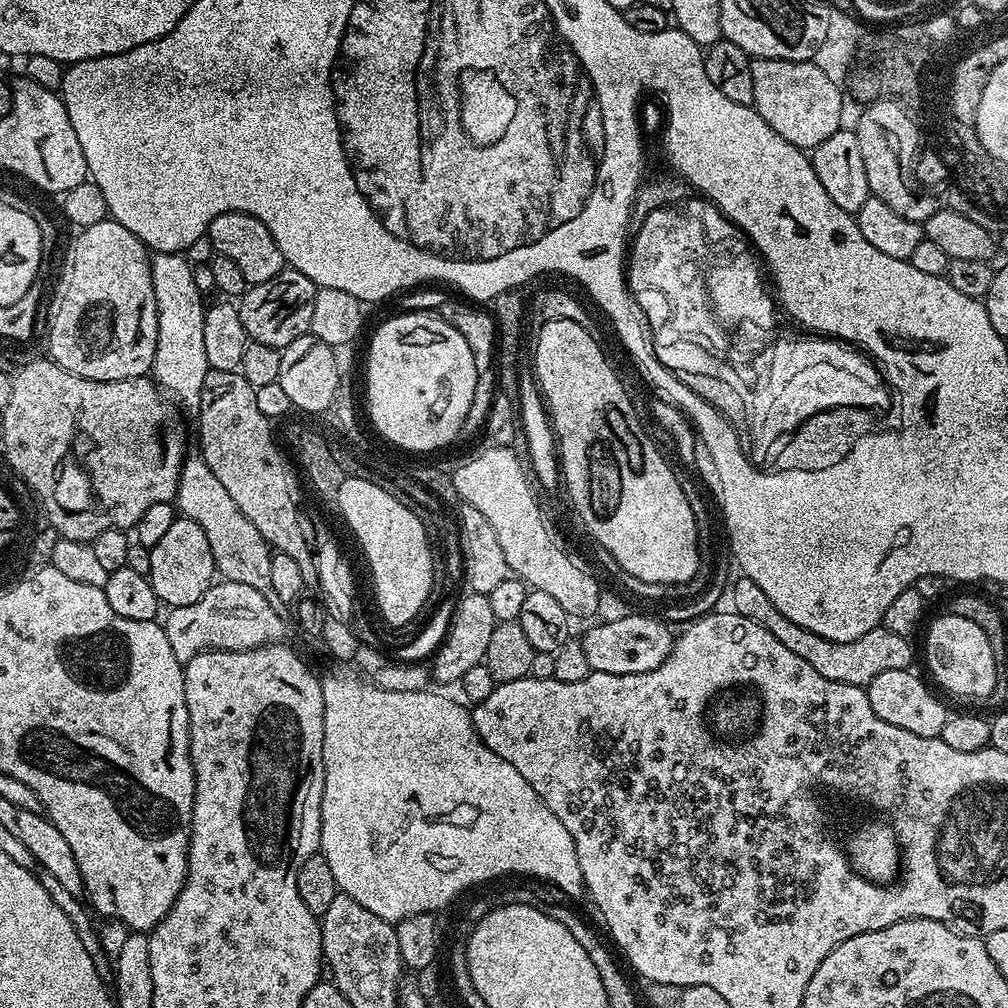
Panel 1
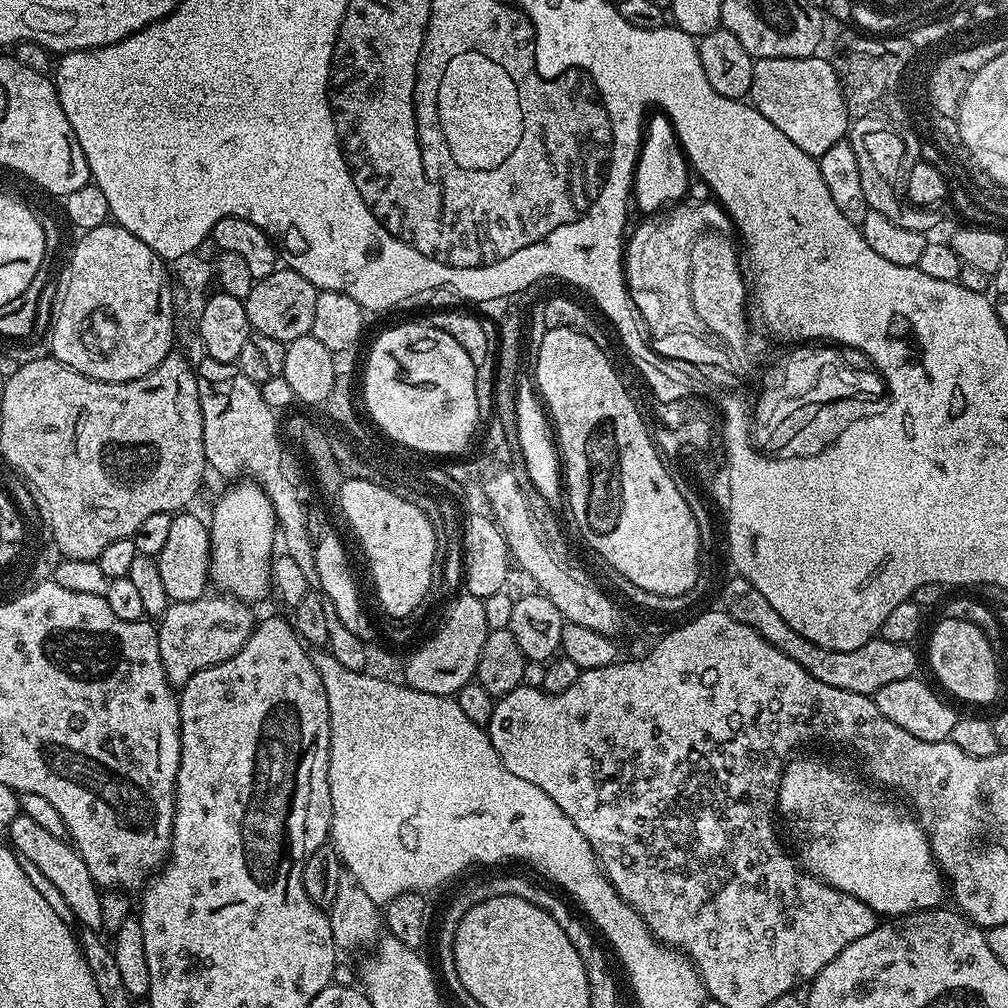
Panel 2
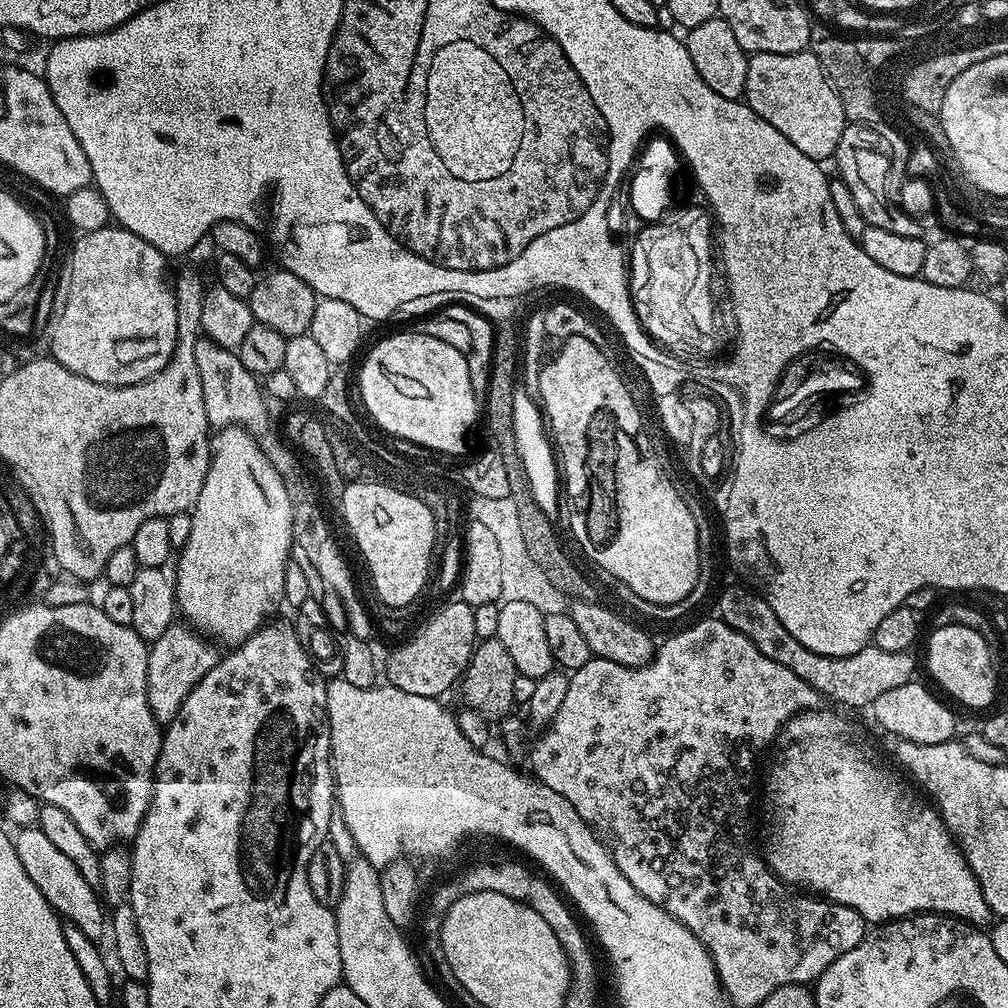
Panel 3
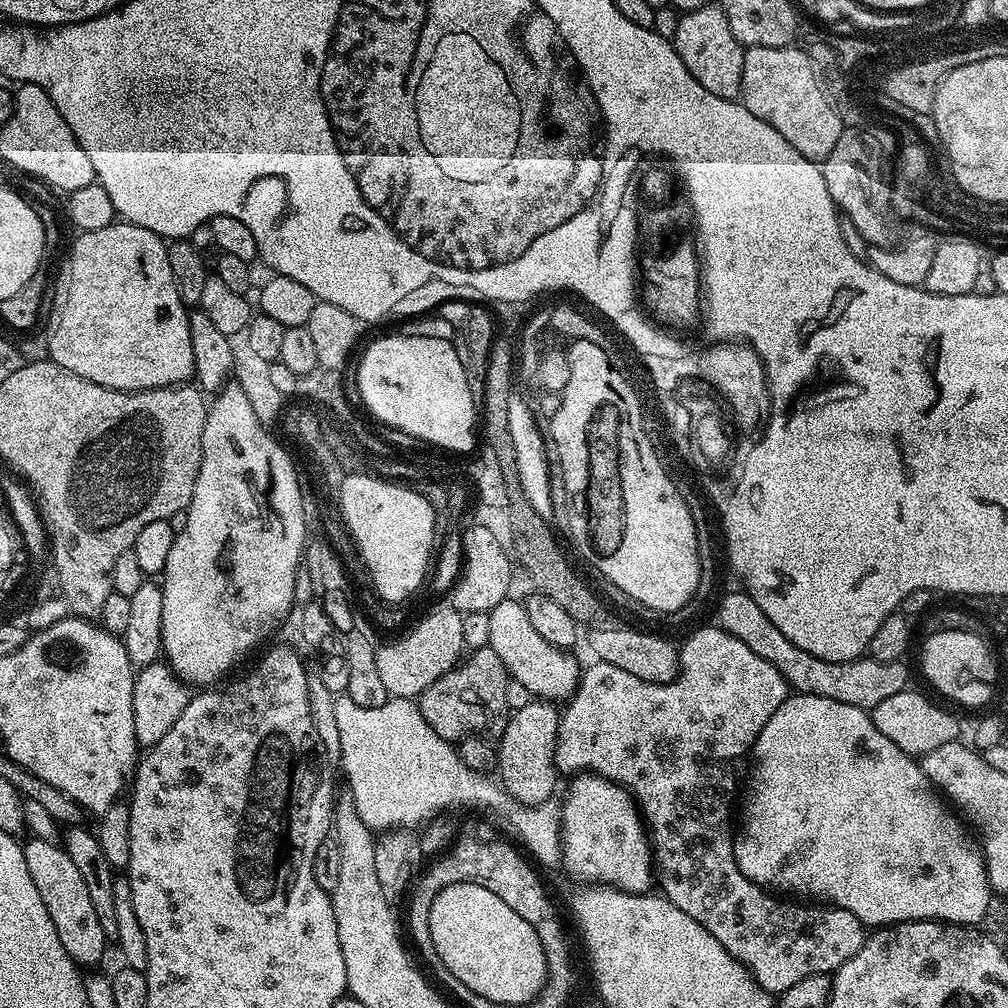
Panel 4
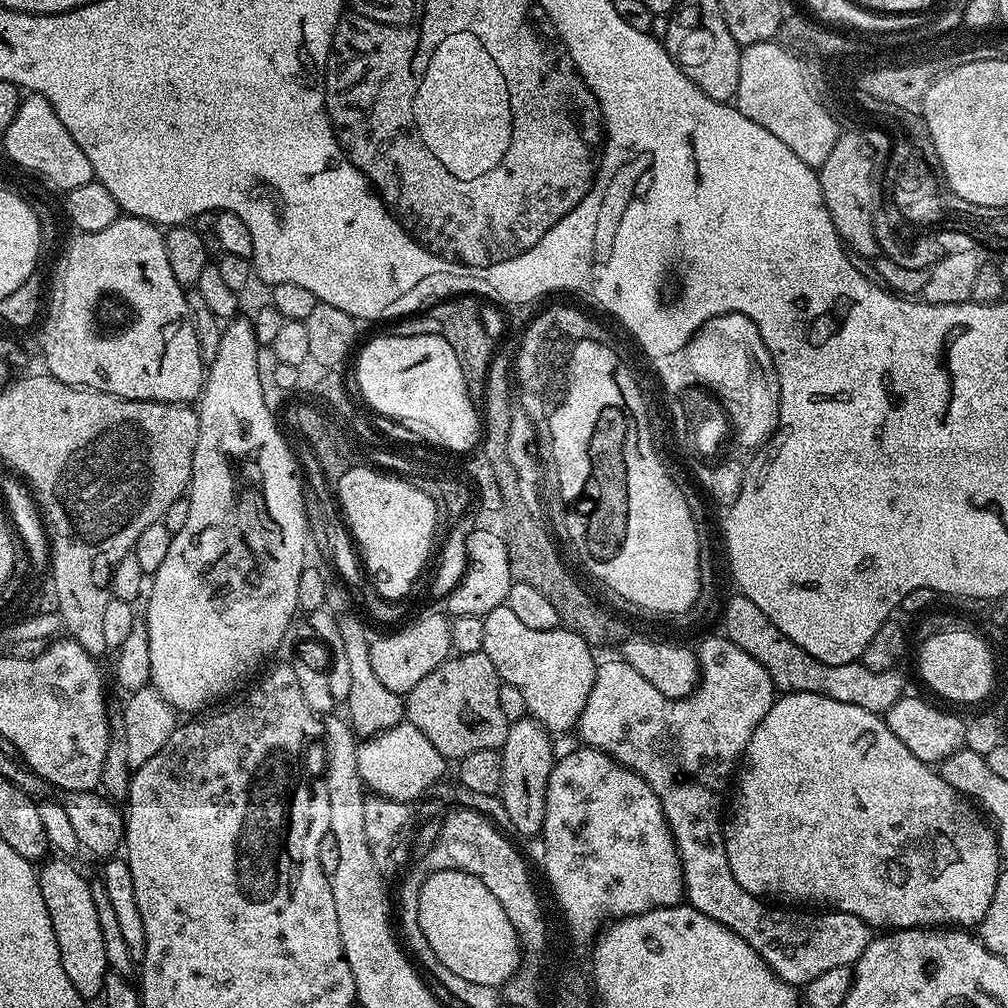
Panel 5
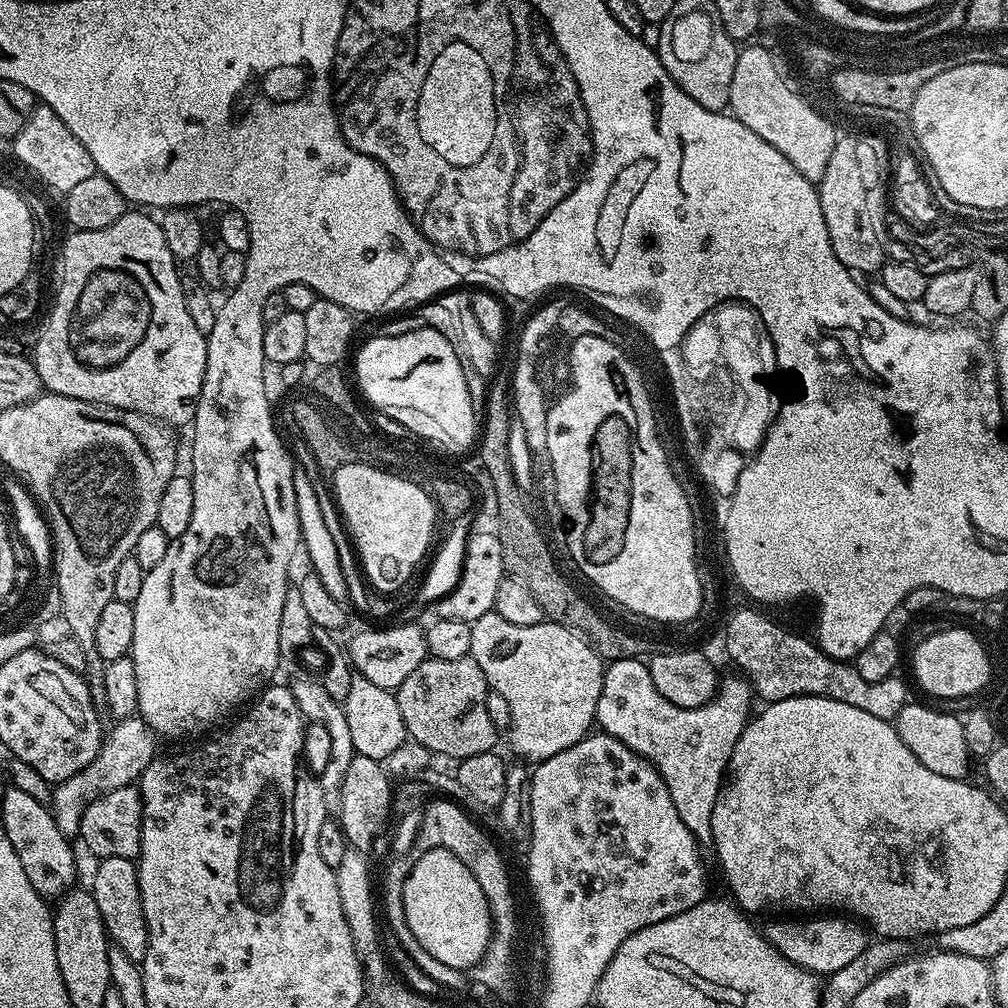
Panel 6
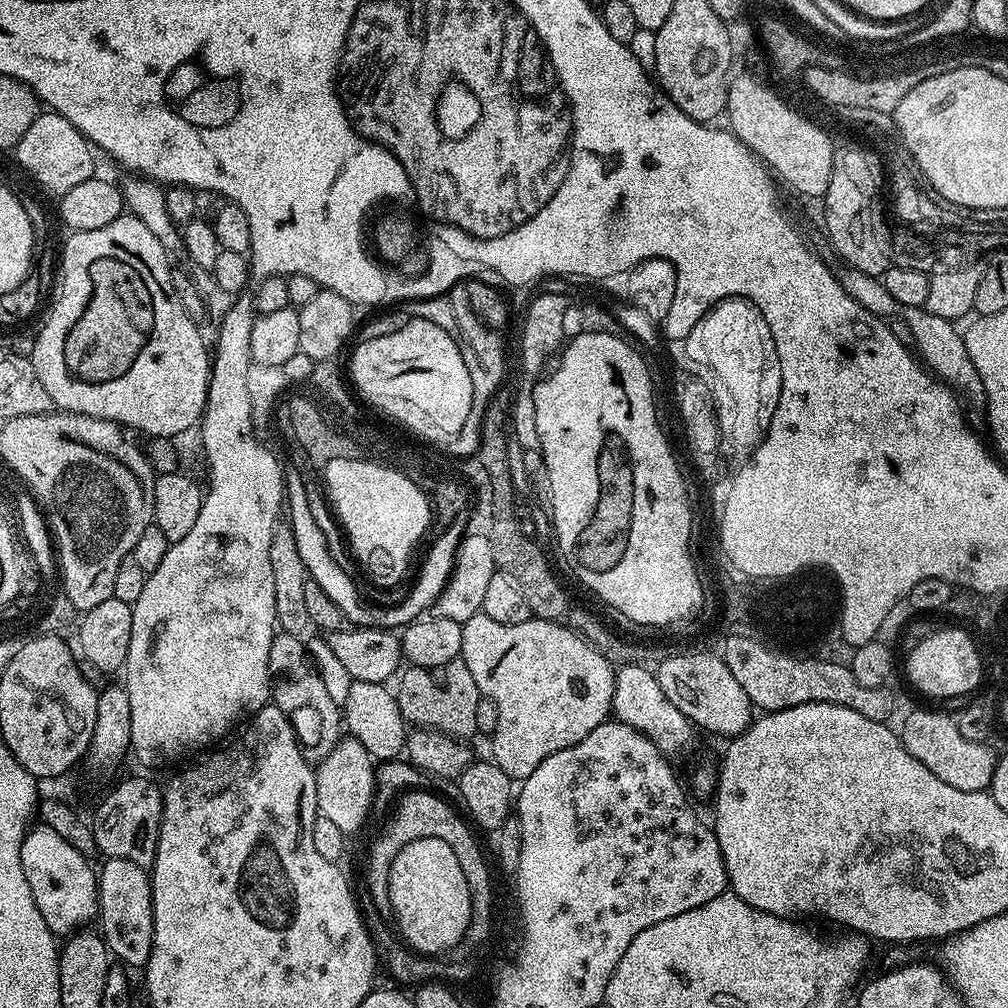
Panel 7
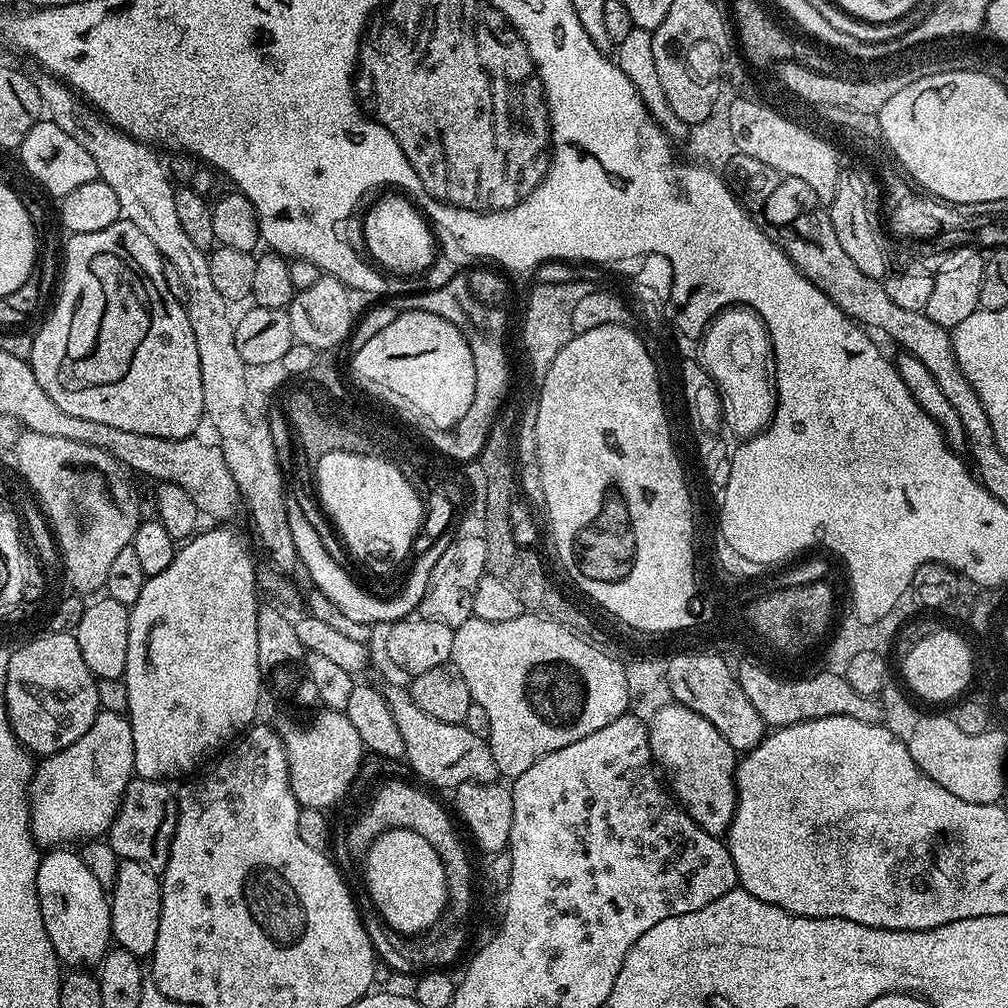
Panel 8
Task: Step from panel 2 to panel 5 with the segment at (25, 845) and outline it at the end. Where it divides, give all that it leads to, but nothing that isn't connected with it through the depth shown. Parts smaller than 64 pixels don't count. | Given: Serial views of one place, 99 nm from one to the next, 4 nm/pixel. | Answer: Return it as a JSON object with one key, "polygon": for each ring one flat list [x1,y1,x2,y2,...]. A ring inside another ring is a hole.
{"polygon":[[48,858,39,865,38,879,42,898,46,902,46,910,50,914,50,922,54,926,54,938,58,938,58,954,62,958,62,970,66,970,66,978,78,990,78,994,86,1002,99,997,104,991,104,975,110,971,106,958,106,945,102,942,102,930,98,926,98,906,94,906,94,894,89,877,84,877,78,869,64,858]]}

